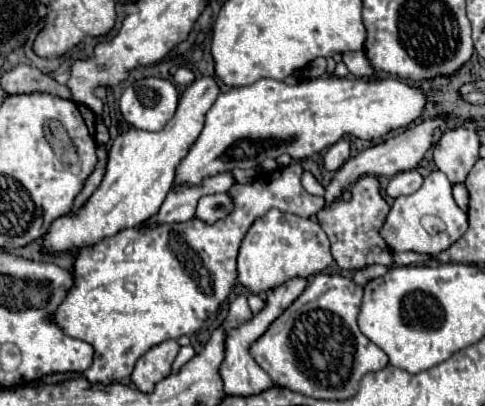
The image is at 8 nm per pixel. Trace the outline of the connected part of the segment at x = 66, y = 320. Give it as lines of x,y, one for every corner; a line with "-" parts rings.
297,162
289,164
287,168
285,166
277,168
275,172
263,174
263,176
265,178
249,182
249,184
233,184
233,188
227,192
229,198
233,200
233,210
225,218
217,220
215,224
207,224
195,218
195,220
179,222
179,224
155,224
153,228
149,226
125,228
117,232
115,236
103,238
97,244
77,248
75,264
73,264
73,286
67,292
65,300
59,304
59,308
49,316
49,320
55,322
67,336
89,342
95,350
93,364
85,372
53,374
35,380
29,386
37,388
41,384
63,384
67,380
75,380
81,376
91,384
107,386
113,382
121,382
123,378
129,378
137,358
143,356
151,346
169,338
177,340
183,334
187,336
195,334
205,322
205,318
211,316
219,308
219,304
229,296
237,280
239,244
245,232
249,230
249,226
259,216
263,216
271,208
279,208
283,212
293,212
307,218
307,216
317,214
325,206
323,196
313,196
305,192
305,188
301,186
303,168

